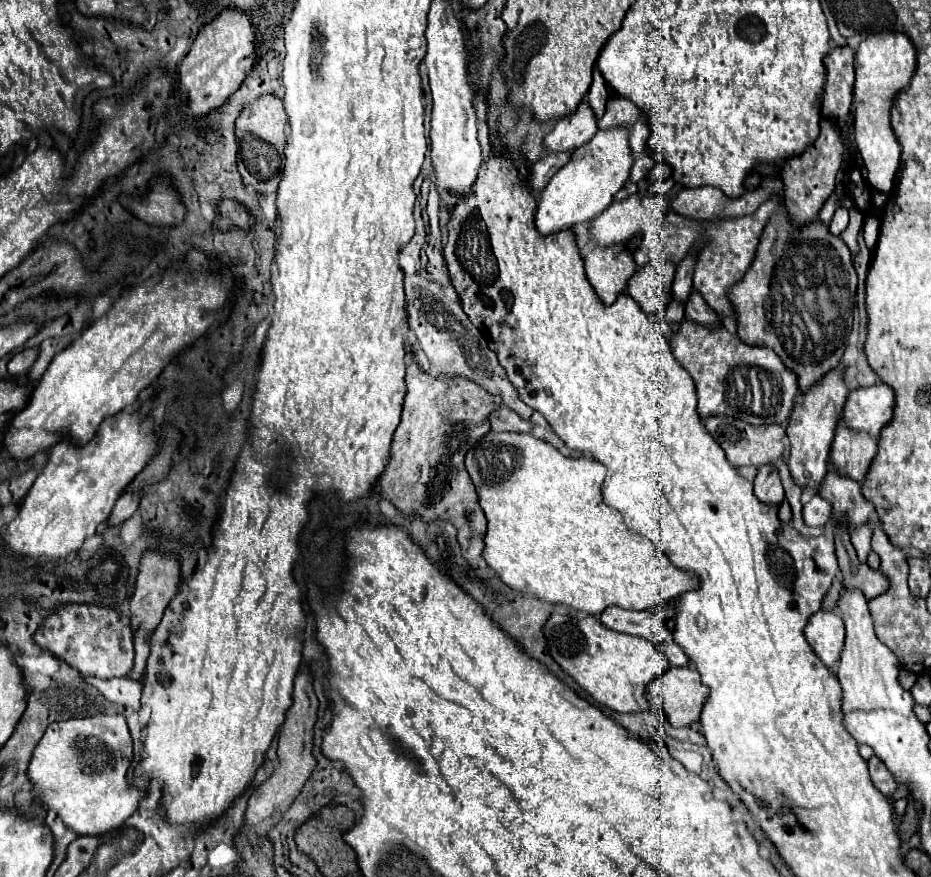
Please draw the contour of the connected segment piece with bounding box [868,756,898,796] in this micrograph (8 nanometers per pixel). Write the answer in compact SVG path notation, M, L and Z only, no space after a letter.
M872 756L872 758L868 760L868 764L870 764L870 778L872 778L874 786L876 786L884 796L894 794L898 782L896 782L896 778L886 770L886 764L884 764L878 756Z

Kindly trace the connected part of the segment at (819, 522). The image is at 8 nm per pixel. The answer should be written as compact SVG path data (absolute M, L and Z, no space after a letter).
M814 494L808 504L804 504L804 522L808 522L808 526L824 526L830 516L832 504L818 494Z

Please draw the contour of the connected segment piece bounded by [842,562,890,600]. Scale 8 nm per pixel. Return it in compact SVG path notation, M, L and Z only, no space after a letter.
M852 562L852 566L846 572L842 572L842 576L846 586L860 588L868 600L876 598L878 594L884 594L890 586L890 580L880 570L872 570L868 564L862 564L862 562L860 566Z

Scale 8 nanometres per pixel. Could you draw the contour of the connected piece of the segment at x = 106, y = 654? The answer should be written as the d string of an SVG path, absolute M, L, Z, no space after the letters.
M86 604L60 606L44 620L44 626L34 634L34 640L54 656L78 668L84 676L120 678L128 676L134 666L134 634L130 618L112 608Z

